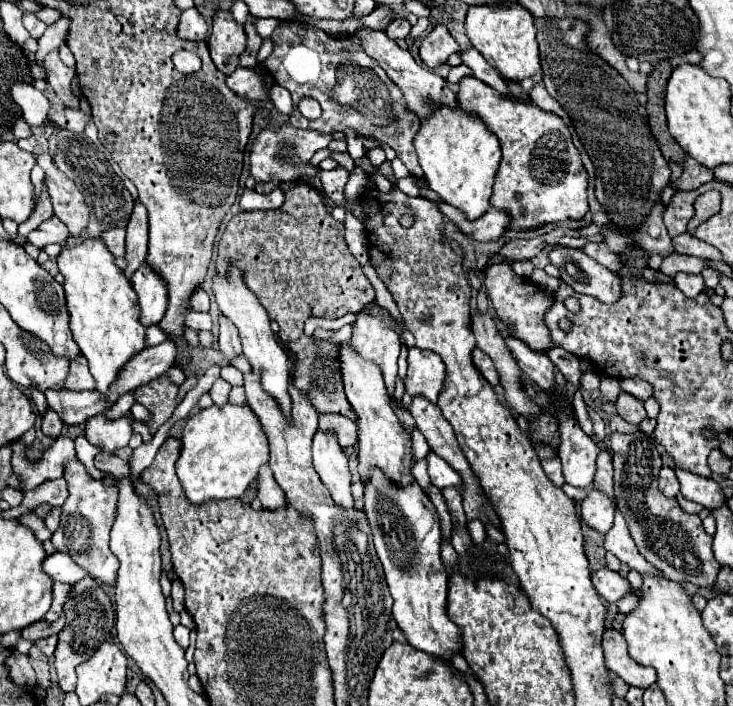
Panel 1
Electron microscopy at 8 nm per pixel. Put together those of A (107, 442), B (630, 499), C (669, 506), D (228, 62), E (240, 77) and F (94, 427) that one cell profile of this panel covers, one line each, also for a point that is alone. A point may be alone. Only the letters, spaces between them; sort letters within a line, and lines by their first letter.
A F
B C
D
E

